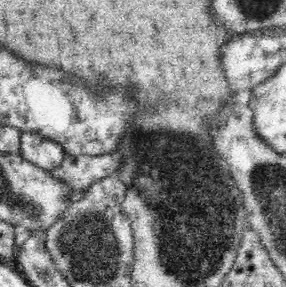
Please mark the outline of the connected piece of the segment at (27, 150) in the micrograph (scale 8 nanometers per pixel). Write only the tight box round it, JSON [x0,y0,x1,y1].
[21,131,66,170]

